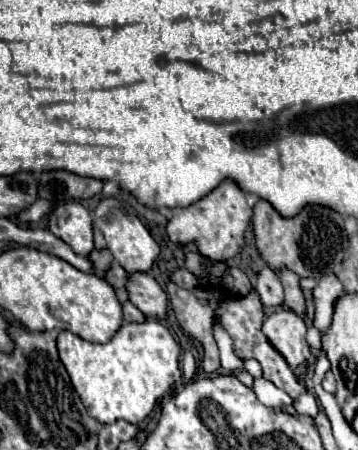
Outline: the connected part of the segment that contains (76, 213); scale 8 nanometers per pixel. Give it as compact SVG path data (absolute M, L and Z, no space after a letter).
M78 201L56 205L48 217L48 229L58 239L68 243L76 255L88 255L94 249L92 217Z

